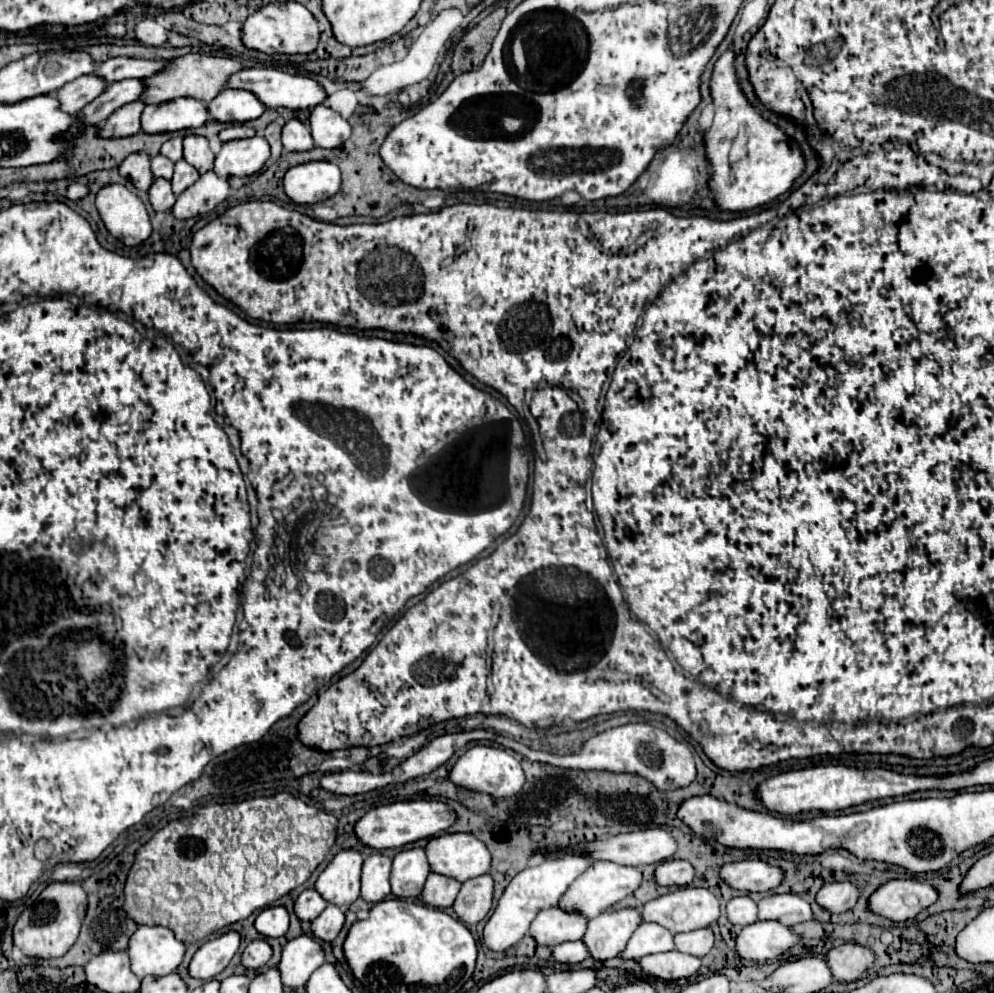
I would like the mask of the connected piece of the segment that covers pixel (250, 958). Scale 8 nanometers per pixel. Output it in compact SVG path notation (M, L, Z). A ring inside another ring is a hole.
M253 940L245 950L243 950L243 966L245 968L261 968L269 962L273 950L265 940Z

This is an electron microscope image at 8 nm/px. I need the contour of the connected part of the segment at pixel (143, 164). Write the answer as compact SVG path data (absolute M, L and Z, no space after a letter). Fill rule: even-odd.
M143 152L129 154L123 164L119 166L119 174L125 176L127 180L133 182L135 188L139 190L149 190L153 184L153 172L151 172L151 160Z

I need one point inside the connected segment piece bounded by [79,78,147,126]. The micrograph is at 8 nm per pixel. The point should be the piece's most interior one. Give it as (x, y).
(118, 93)

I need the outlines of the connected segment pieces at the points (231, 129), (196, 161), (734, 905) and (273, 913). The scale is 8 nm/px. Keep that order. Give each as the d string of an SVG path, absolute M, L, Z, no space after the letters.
M231 124L219 132L221 142L229 142L229 140L237 140L237 138L251 138L251 136L255 136L255 130L245 124Z
M185 136L183 138L183 158L195 166L201 174L213 168L213 152L207 144L205 136Z
M737 896L727 904L727 918L735 926L747 926L757 922L757 902L749 896Z
M271 906L265 908L257 920L255 920L255 928L259 934L269 936L269 938L279 938L287 932L289 928L289 912L283 906Z

